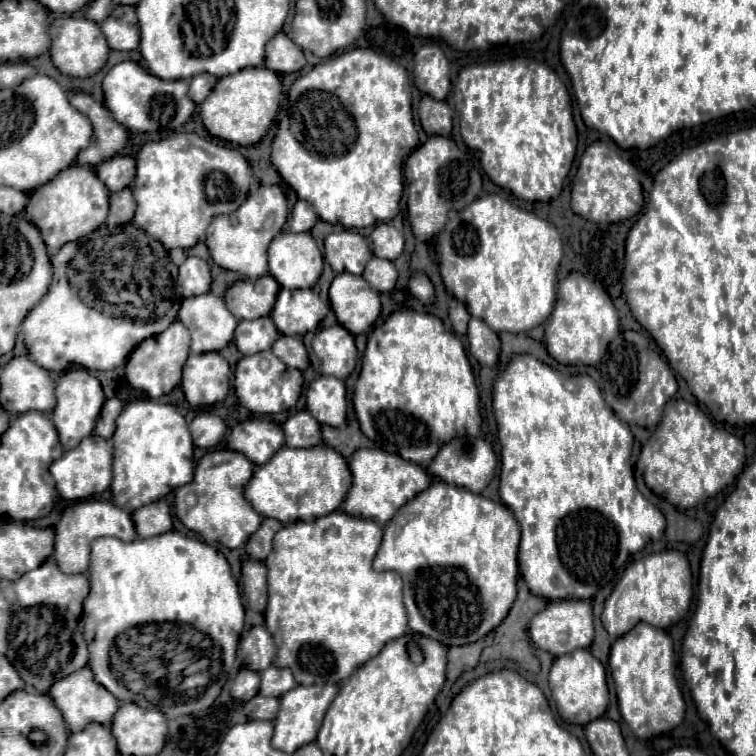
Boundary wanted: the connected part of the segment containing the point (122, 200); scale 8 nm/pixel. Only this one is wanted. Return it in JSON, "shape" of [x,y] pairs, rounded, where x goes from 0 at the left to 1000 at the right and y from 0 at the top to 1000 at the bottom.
{"shape":[[[171,249],[147,257],[147,280],[142,288],[144,299],[160,299],[173,294],[179,286],[179,262]]]}

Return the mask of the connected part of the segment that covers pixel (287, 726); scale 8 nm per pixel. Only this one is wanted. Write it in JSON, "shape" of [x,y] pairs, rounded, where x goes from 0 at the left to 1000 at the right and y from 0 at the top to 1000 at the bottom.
{"shape":[[[427,905],[427,907],[393,907],[388,913],[382,913],[380,918],[372,921],[372,937],[369,944],[364,950],[364,971],[361,971],[361,989],[369,989],[380,997],[388,997],[396,987],[409,984],[419,976],[419,968],[425,963],[427,947],[435,937],[435,931],[440,929],[440,923],[446,921],[446,907],[443,905]]]}

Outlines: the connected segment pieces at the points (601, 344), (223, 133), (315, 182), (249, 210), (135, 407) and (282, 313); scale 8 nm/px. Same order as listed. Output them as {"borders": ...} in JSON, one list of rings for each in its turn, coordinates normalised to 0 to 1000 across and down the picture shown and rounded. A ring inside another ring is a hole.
{"borders":[[[[766,360],[739,370],[734,410],[721,431],[721,460],[742,481],[787,484],[800,471],[806,452],[819,444],[819,418],[806,389],[787,372]]],[[[324,90],[313,98],[290,103],[279,127],[263,140],[269,167],[292,185],[316,193],[340,190],[361,164],[369,146],[372,106],[356,90]]],[[[467,63],[448,71],[448,74],[438,74],[435,79],[419,85],[411,95],[396,101],[382,119],[382,135],[385,135],[385,140],[390,140],[398,148],[401,159],[397,165],[393,165],[389,157],[374,157],[368,163],[366,180],[361,185],[358,214],[369,225],[372,235],[382,246],[388,246],[388,251],[393,254],[393,259],[398,265],[411,267],[417,280],[422,283],[422,288],[435,294],[435,296],[451,296],[456,302],[483,302],[483,299],[493,299],[499,294],[520,291],[528,283],[528,265],[530,265],[533,257],[533,230],[530,230],[533,214],[544,204],[544,198],[549,198],[554,192],[553,176],[546,161],[544,108],[541,108],[538,93],[526,82],[522,82],[517,74],[499,70],[492,63]]],[[[366,243],[343,246],[337,257],[329,257],[327,265],[308,283],[287,283],[274,302],[274,328],[287,352],[298,357],[316,360],[329,370],[340,370],[353,362],[353,328],[358,317],[372,307],[382,286],[382,272],[374,251]]],[[[181,529],[168,534],[155,553],[149,593],[152,608],[147,651],[157,672],[181,675],[253,638],[255,585],[245,553],[229,534],[213,534],[202,529]]],[[[374,381],[366,392],[358,421],[364,423],[364,431],[369,434],[372,442],[401,444],[411,437],[419,437],[430,415],[433,405],[425,399],[419,386]]]]}

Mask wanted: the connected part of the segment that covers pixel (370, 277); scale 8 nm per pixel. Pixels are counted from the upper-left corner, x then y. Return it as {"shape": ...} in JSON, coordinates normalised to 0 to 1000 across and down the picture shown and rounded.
{"shape":[[[493,339],[483,357],[480,357],[480,368],[491,376],[491,381],[496,381],[499,386],[515,386],[522,381],[525,373],[525,357],[520,352],[517,344],[507,344]]]}

